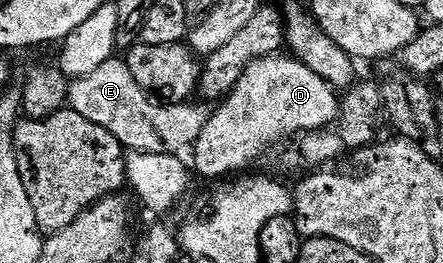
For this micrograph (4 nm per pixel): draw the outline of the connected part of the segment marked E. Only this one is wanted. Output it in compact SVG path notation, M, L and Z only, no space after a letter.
M113 58L104 64L97 64L86 76L77 76L68 85L67 107L73 112L90 118L90 122L100 124L102 130L110 130L118 142L128 146L134 142L134 148L146 154L177 155L183 148L191 149L200 132L206 126L209 109L191 108L191 103L152 104L153 97L130 74L123 59Z

